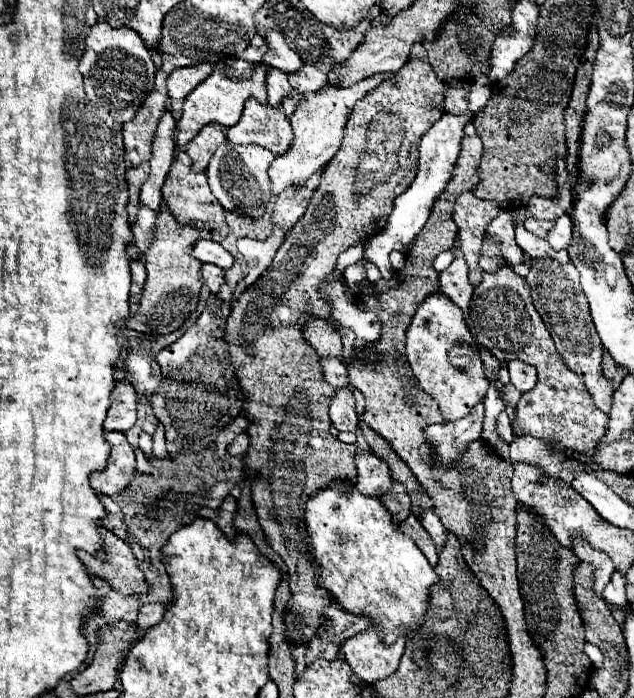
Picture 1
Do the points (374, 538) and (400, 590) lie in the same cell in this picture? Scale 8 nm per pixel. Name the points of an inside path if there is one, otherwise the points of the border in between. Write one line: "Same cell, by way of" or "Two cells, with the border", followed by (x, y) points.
Same cell, by way of (375, 551), (402, 576), (401, 590)

